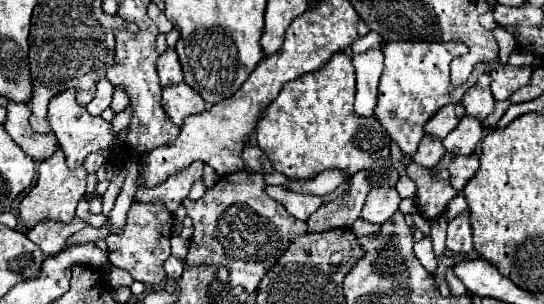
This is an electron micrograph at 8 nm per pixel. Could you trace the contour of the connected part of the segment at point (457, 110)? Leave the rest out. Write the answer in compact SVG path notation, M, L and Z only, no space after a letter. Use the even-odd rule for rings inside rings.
M460 103L456 105L446 105L442 107L426 125L424 125L424 133L430 135L430 137L438 137L438 139L444 139L456 125L458 121L464 117L464 109Z

